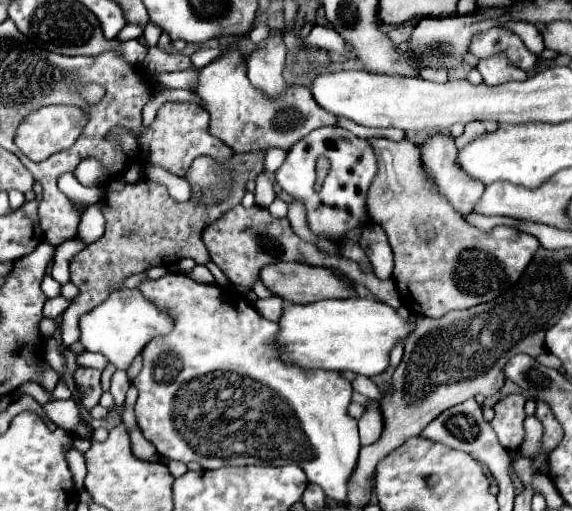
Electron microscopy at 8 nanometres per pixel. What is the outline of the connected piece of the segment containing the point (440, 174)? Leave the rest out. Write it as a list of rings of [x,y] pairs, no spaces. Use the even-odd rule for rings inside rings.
[[[443,134],[427,138],[427,142],[421,146],[423,166],[425,166],[427,174],[433,178],[433,182],[437,184],[439,192],[447,196],[447,200],[453,204],[455,210],[459,210],[461,214],[471,214],[475,210],[477,202],[481,200],[483,192],[485,192],[485,186],[483,186],[483,182],[471,180],[465,172],[461,172],[461,166],[457,164],[457,154],[459,154],[459,150],[455,148],[453,138],[451,136],[443,136]]]

